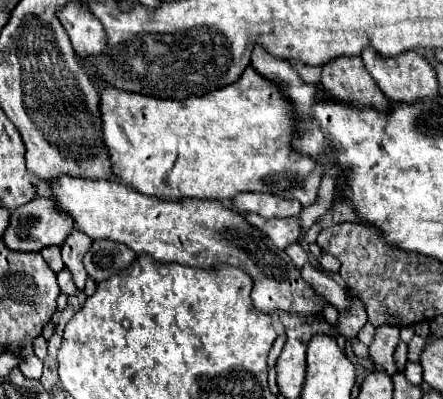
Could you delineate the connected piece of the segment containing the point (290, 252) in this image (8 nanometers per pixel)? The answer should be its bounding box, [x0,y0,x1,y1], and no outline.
[287,244,307,268]

